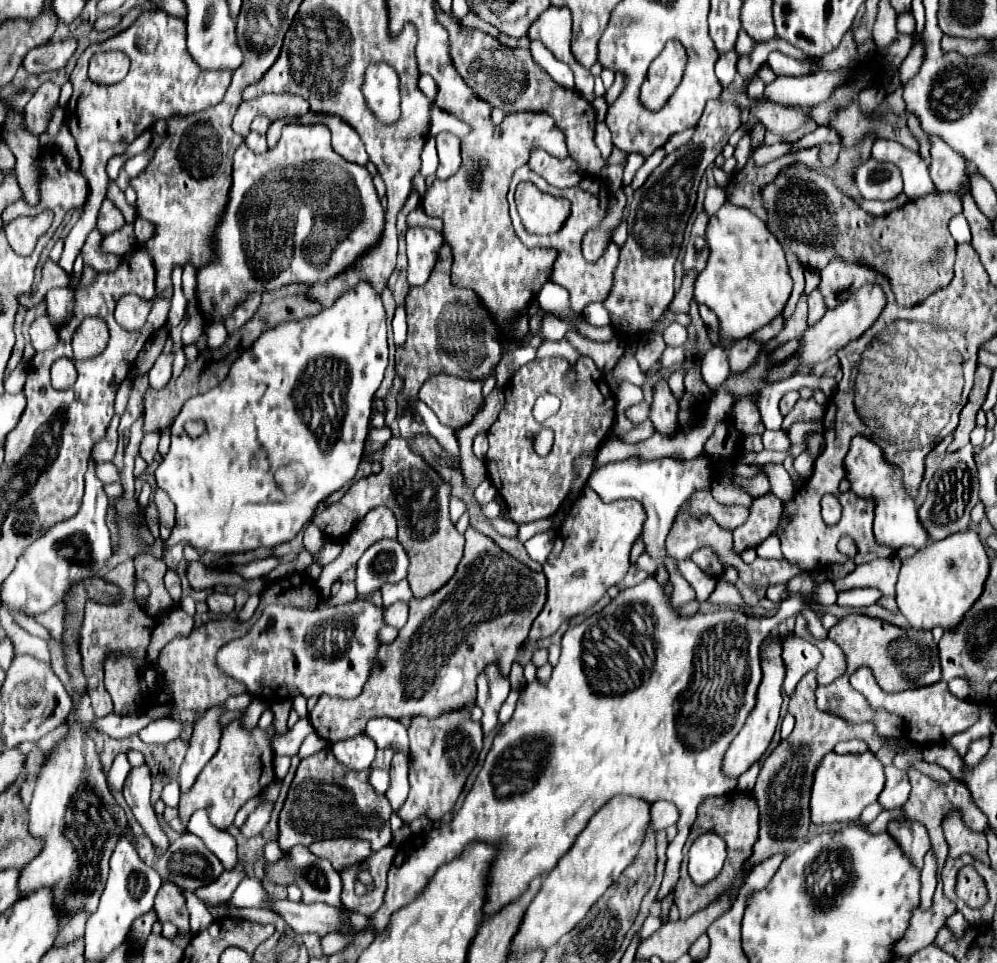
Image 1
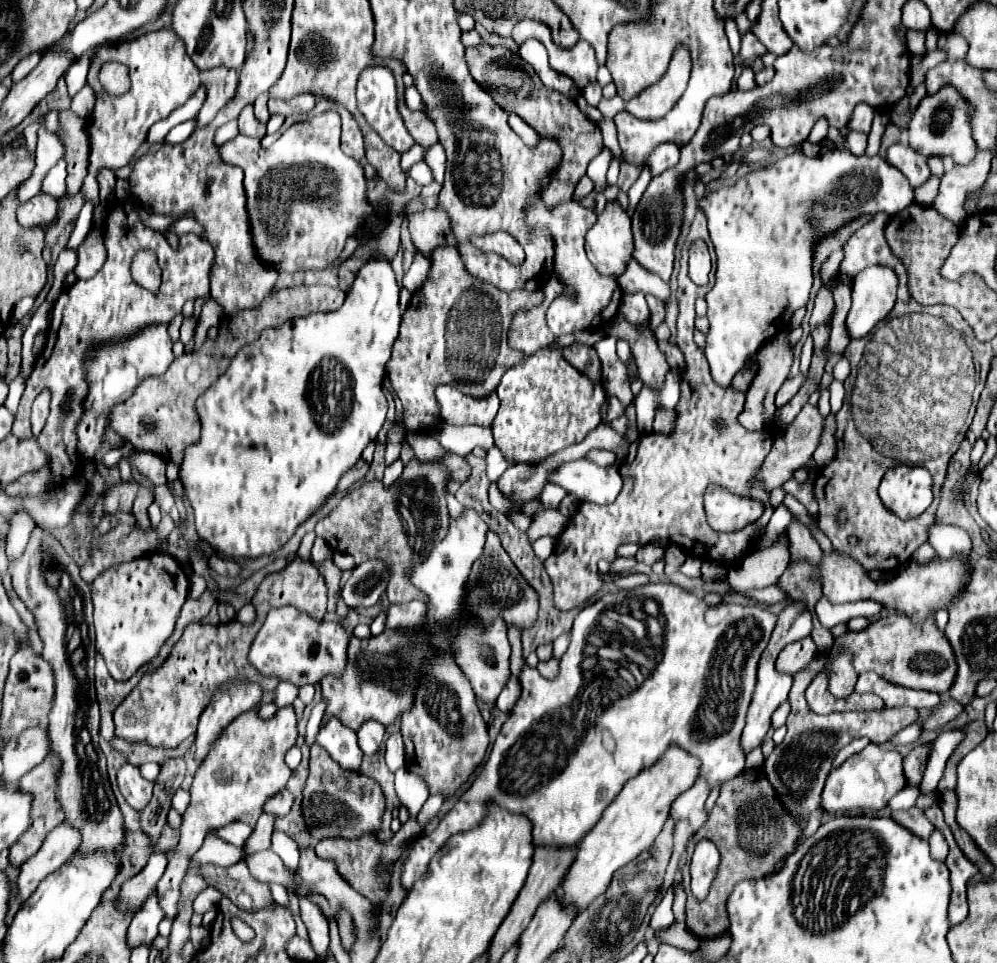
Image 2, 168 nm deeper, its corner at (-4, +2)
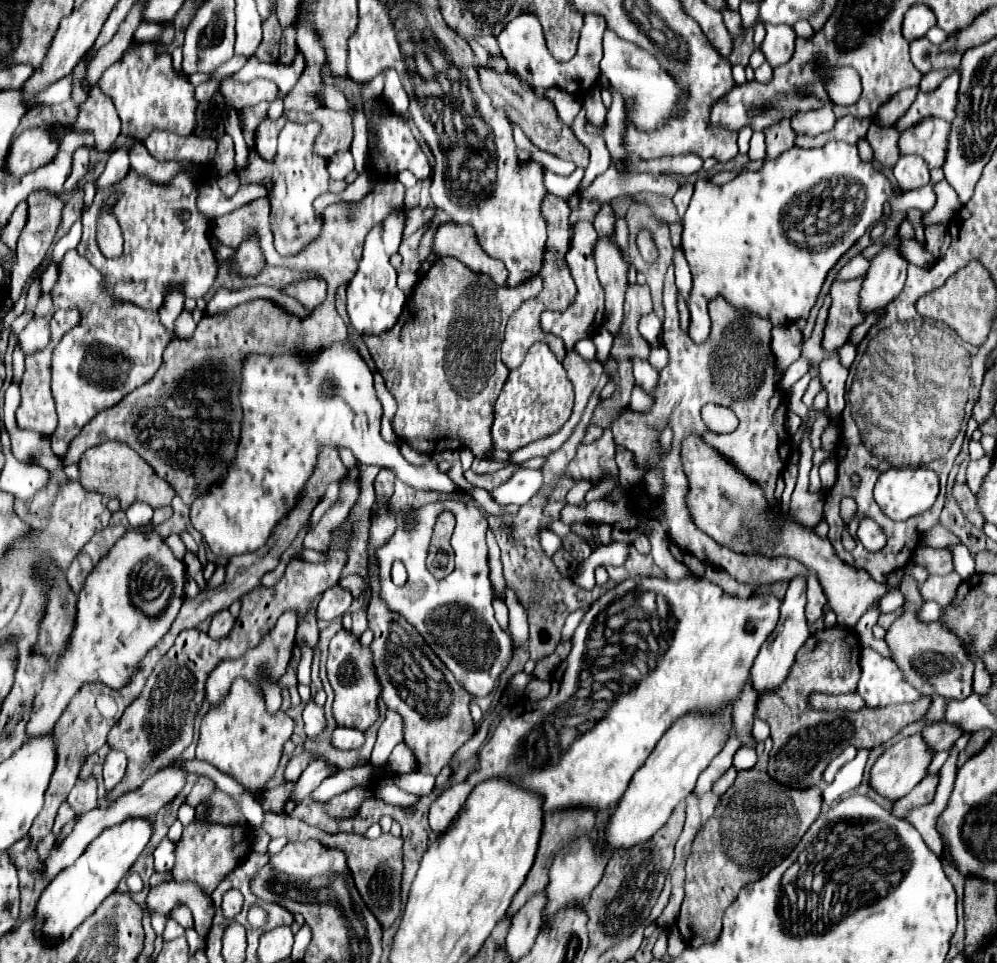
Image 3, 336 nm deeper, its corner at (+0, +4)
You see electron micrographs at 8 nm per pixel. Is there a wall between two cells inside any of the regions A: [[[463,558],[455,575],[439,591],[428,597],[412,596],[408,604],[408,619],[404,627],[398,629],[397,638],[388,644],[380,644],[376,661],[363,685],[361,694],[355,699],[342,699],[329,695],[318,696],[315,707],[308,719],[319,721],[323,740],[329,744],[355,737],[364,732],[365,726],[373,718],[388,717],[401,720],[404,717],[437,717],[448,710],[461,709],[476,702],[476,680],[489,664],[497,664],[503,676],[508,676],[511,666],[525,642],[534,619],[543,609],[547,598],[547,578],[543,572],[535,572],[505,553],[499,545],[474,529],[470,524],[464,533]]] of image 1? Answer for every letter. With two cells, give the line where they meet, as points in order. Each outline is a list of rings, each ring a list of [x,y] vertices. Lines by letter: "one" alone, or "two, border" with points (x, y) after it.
A: one

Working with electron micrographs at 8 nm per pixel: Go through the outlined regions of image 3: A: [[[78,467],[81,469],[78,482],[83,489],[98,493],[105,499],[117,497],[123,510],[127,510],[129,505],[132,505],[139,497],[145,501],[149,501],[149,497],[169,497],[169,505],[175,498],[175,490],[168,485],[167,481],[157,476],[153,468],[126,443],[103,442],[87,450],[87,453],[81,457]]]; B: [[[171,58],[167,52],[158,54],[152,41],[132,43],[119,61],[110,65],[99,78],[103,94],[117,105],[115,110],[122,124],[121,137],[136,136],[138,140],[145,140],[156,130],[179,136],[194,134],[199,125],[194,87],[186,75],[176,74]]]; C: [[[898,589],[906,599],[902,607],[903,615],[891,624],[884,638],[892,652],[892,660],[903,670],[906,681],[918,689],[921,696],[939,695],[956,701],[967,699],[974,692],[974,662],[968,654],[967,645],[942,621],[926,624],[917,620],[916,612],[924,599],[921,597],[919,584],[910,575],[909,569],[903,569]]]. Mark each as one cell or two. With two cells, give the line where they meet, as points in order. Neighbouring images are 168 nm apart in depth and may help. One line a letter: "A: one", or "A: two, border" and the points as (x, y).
A: one
B: one
C: one

